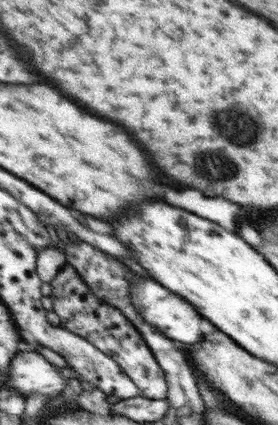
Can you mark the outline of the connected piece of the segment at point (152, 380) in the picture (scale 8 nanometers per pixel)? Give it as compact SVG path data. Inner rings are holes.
M65 263L58 275L50 281L52 285L51 300L53 311L60 317L60 327L92 342L96 349L103 350L108 357L119 363L141 390L141 395L148 399L167 399L167 378L162 367L158 367L156 359L152 357L150 349L142 341L142 334L138 327L115 306L94 296L76 273L76 269Z

